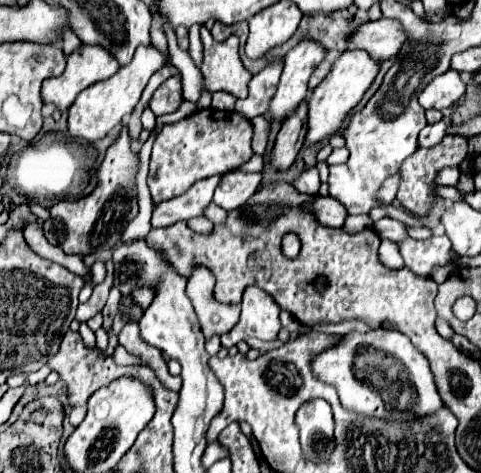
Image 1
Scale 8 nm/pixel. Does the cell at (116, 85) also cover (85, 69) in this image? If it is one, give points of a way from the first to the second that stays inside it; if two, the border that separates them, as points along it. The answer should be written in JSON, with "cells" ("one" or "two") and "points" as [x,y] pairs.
{"cells":"two","points":[[68,112],[75,98],[85,88],[95,84],[95,82],[108,80],[119,71],[120,67]]}

